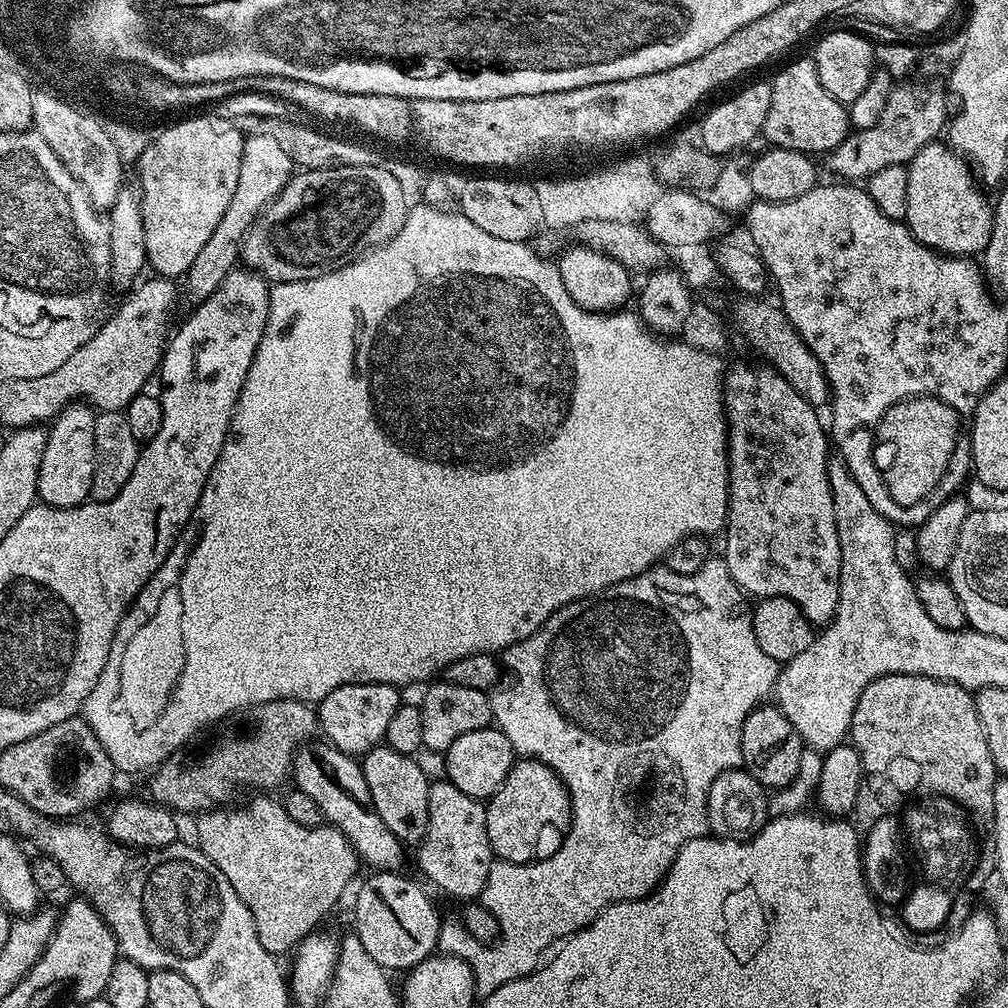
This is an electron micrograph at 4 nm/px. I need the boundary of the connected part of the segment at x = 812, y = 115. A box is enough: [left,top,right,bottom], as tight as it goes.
[762,59,850,154]

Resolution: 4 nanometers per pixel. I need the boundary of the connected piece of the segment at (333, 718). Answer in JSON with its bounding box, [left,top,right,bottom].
[318,684,402,758]

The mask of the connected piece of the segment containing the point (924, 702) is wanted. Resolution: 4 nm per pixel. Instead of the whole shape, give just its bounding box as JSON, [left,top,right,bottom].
[850,674,998,821]

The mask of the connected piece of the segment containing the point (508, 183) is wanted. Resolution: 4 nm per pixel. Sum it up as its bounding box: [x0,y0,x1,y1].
[458,175,544,242]

